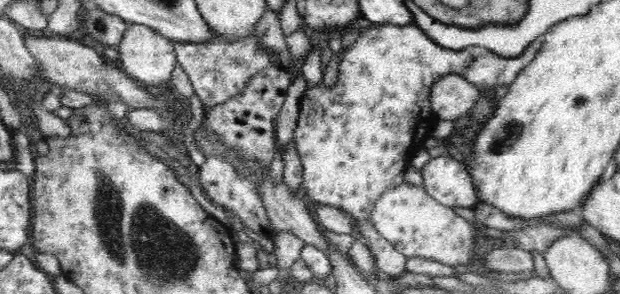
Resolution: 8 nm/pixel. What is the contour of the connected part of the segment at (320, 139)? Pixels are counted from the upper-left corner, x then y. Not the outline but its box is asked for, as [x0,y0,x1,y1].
[292,23,541,278]

